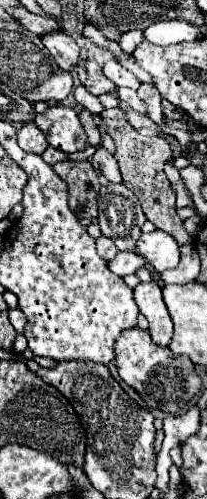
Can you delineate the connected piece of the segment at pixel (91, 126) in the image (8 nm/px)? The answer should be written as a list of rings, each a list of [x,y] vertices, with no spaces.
[[[86,108],[80,112],[80,120],[82,120],[82,124],[84,124],[84,130],[86,130],[86,134],[88,134],[88,138],[90,138],[90,144],[94,142],[98,142],[100,140],[100,134],[98,134],[98,126],[96,126],[96,122],[94,122],[94,114],[90,114]]]

